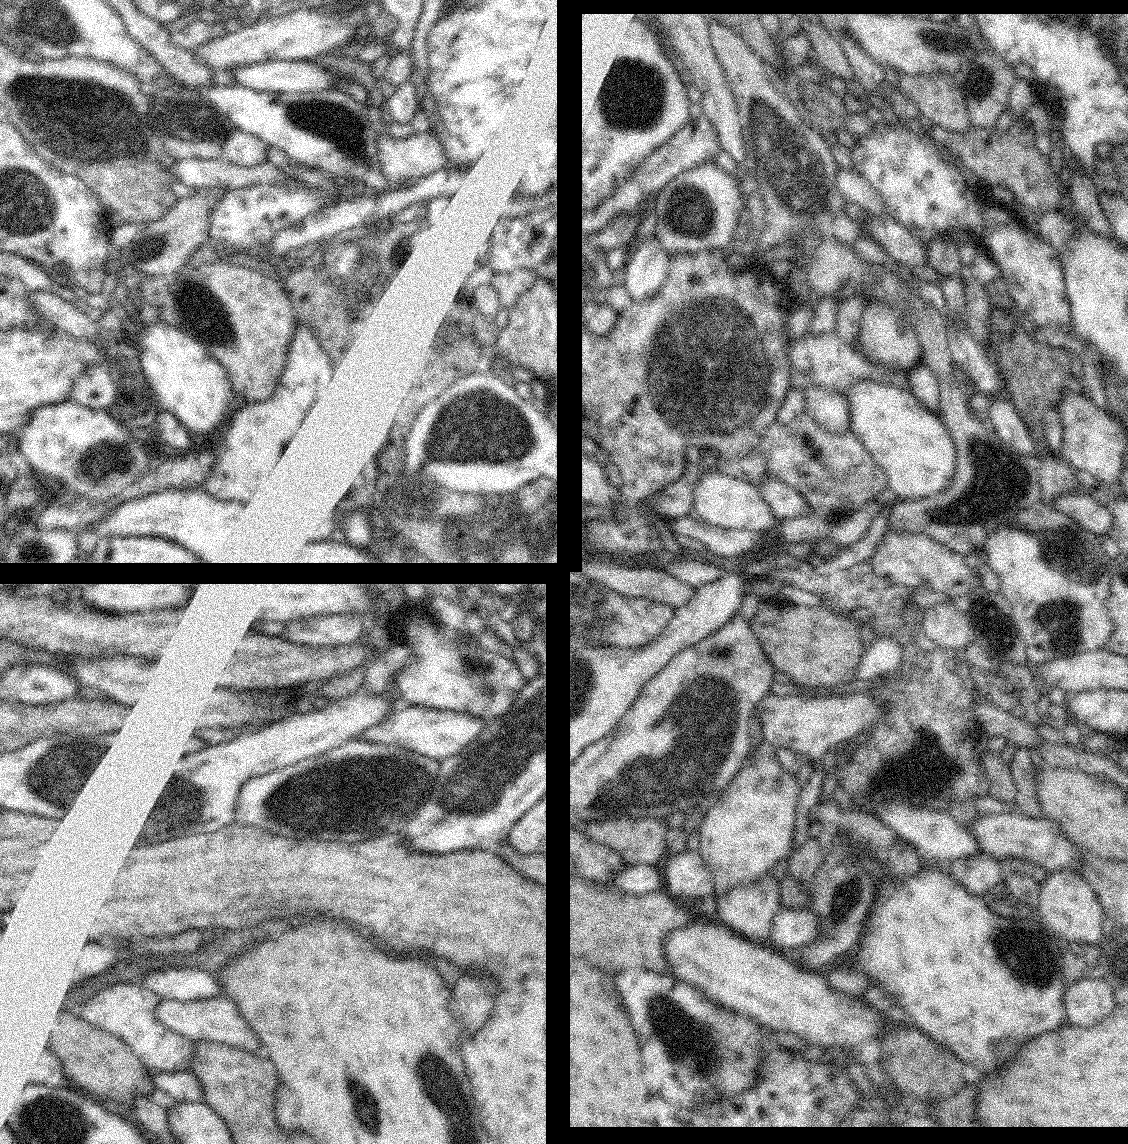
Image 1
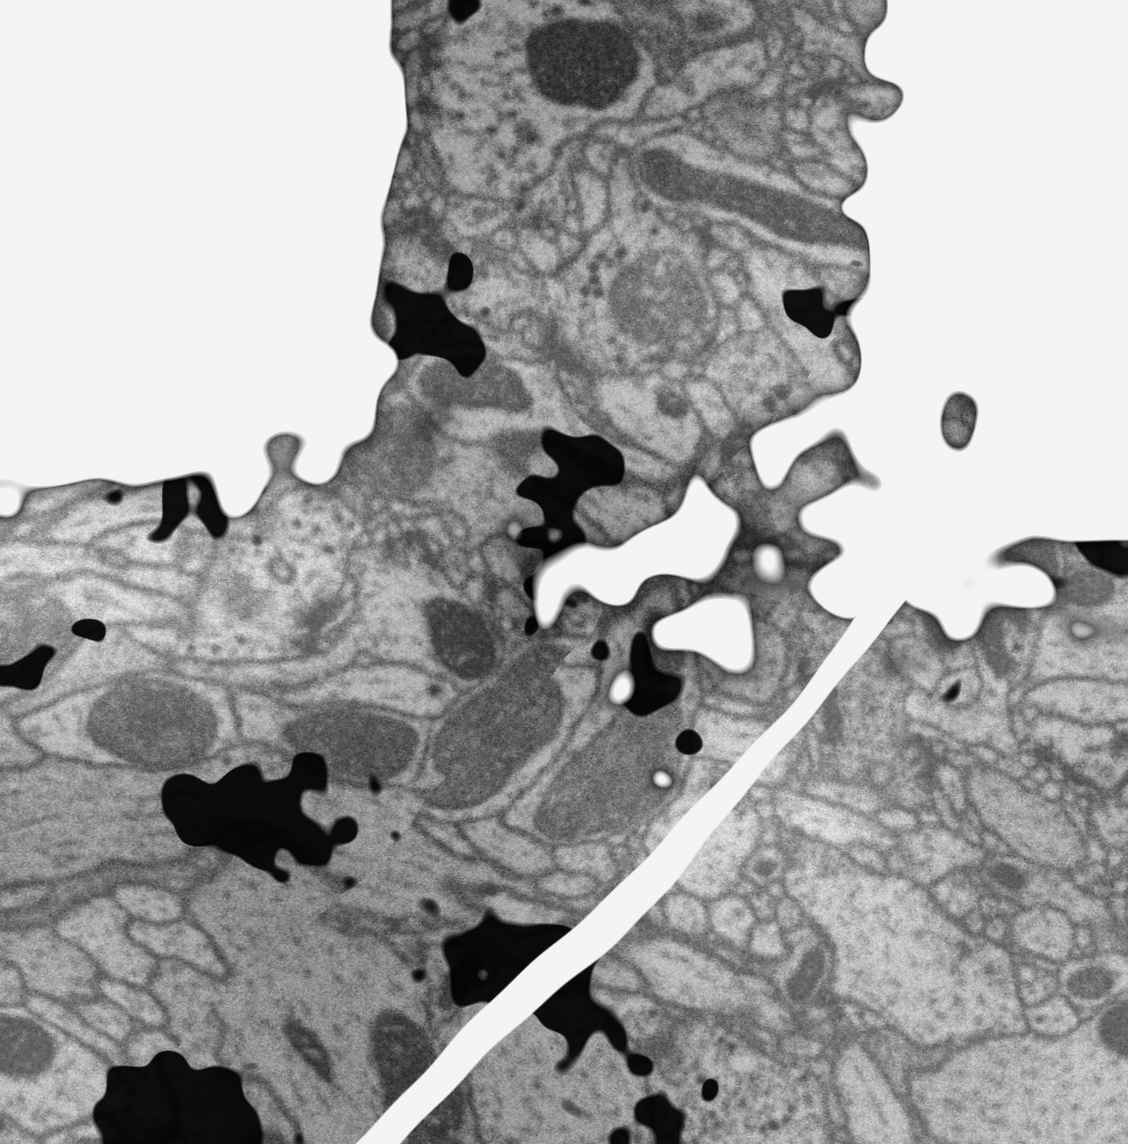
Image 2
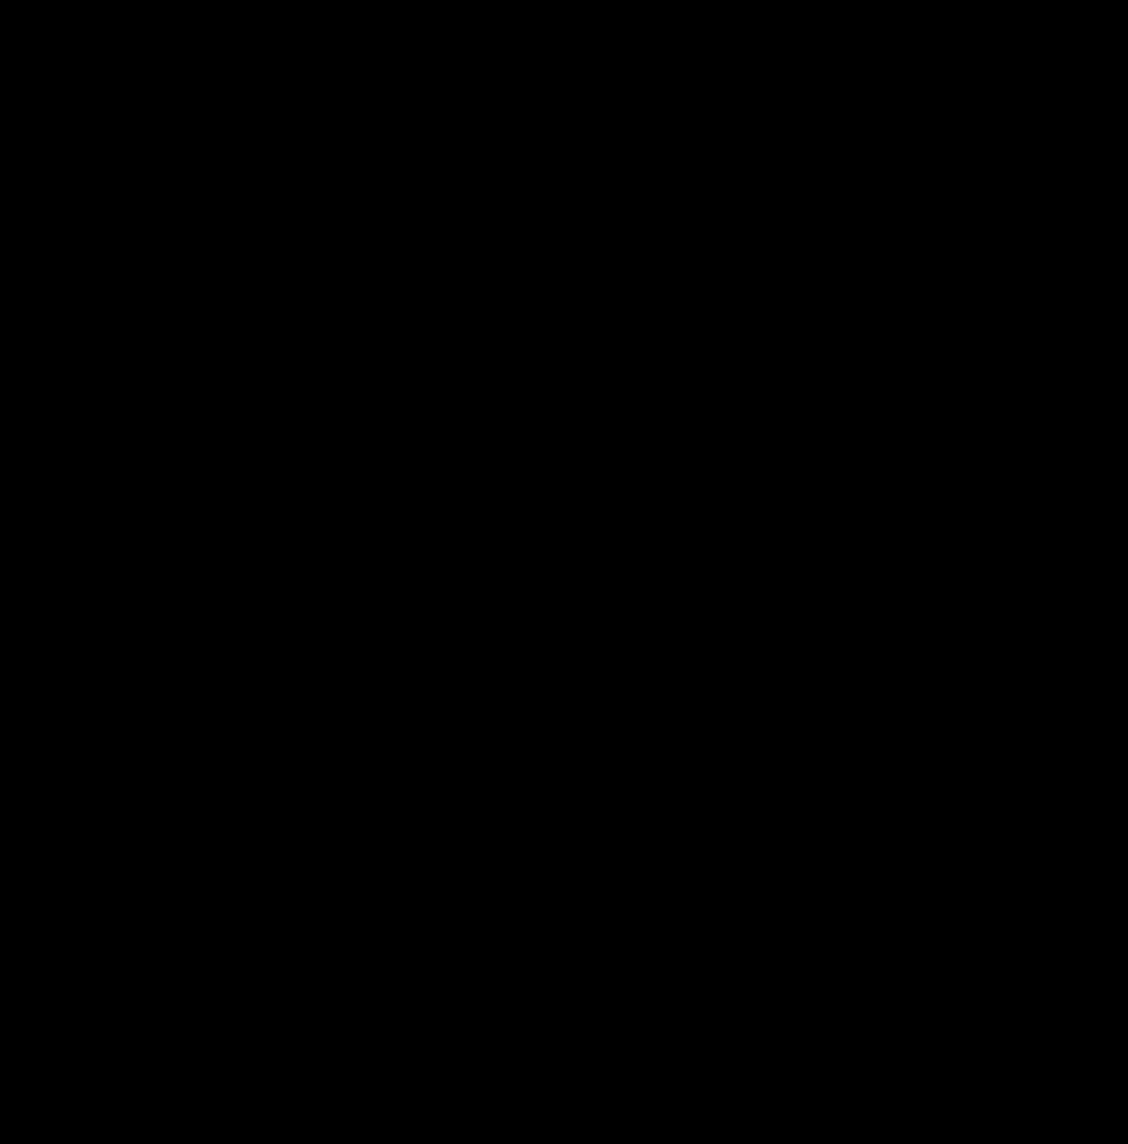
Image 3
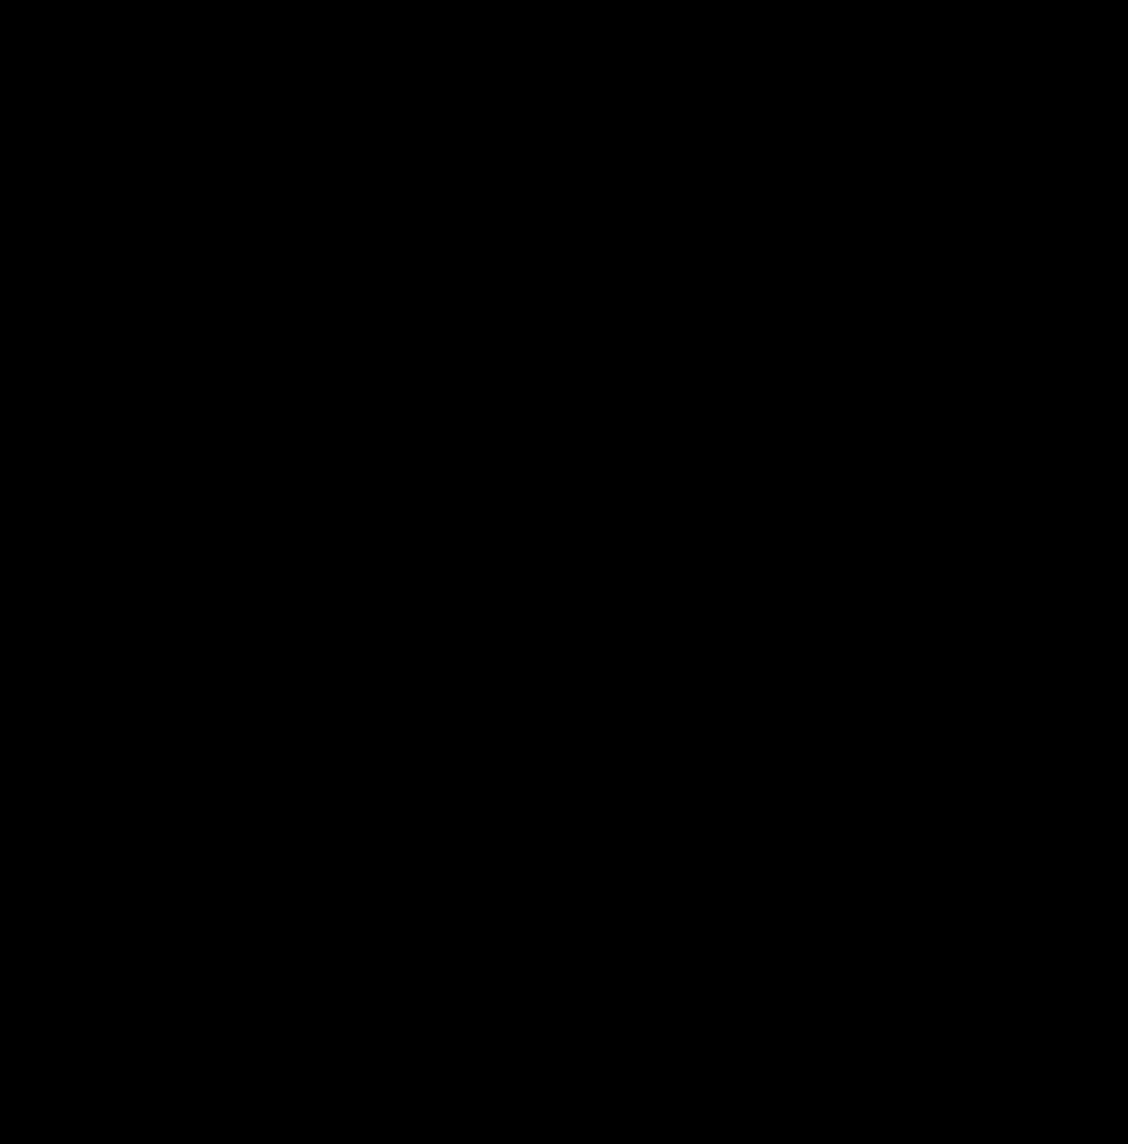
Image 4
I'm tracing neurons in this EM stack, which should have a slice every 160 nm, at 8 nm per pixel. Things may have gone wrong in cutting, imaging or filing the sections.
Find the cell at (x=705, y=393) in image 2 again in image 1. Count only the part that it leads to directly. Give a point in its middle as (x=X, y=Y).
(x=788, y=504)

